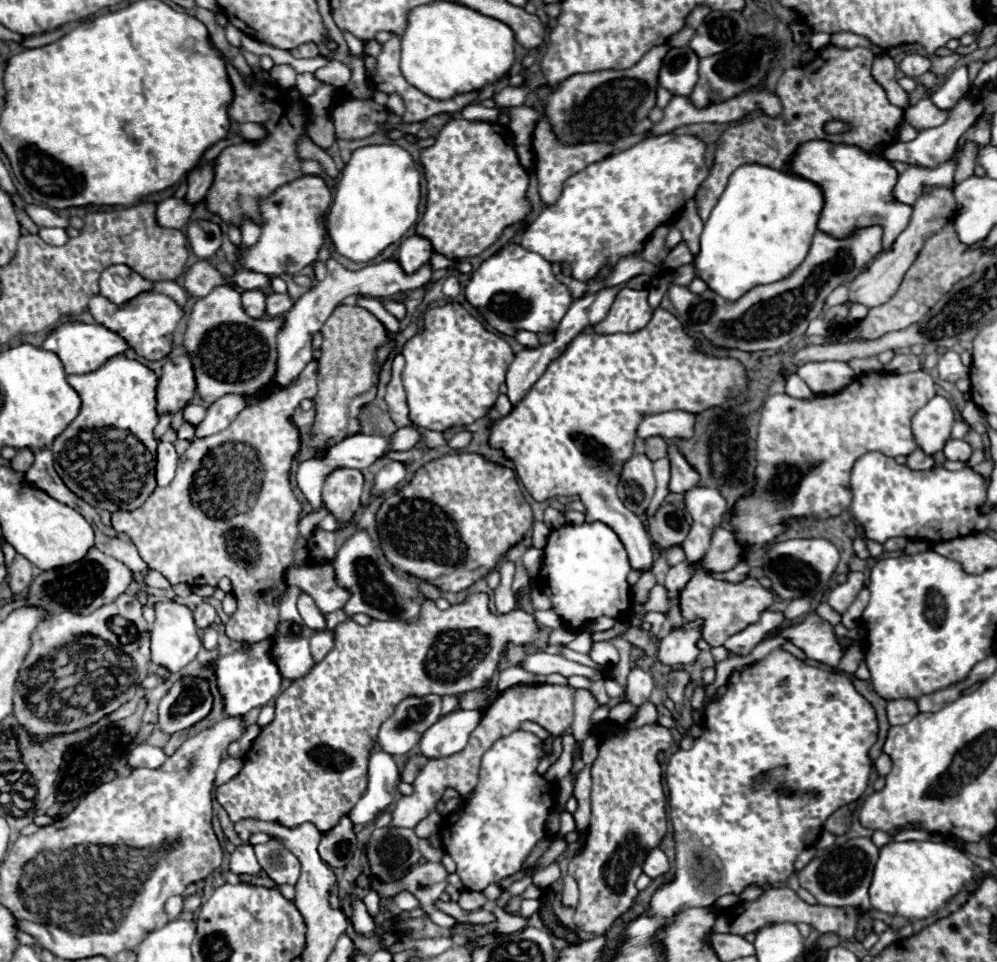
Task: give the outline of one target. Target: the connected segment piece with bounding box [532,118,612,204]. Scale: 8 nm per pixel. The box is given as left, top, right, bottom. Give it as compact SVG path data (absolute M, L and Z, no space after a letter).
M546 118L540 120L540 124L536 126L534 132L534 142L532 142L534 154L536 154L536 176L538 176L538 190L540 190L540 198L544 204L554 204L560 198L562 192L562 184L576 172L584 170L588 164L594 164L602 158L606 158L612 152L610 144L600 144L600 142L592 142L592 144L574 144L574 146L562 146L556 142L556 138L552 136L552 128L548 124Z

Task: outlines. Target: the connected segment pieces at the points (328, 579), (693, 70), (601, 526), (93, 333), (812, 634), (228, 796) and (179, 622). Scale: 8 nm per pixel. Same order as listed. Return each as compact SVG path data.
M330 562L320 566L310 564L304 568L288 568L284 578L286 578L286 584L300 586L306 594L310 594L324 614L344 608L344 604L352 596L348 588L336 582L334 566Z
M688 46L670 48L660 70L660 86L674 96L690 96L698 82L698 60L696 52Z
M604 522L564 524L548 536L538 584L564 624L572 632L580 632L600 616L620 620L632 608L632 594L626 580L630 570L626 548L610 526Z
M66 322L62 326L58 326L42 344L44 350L50 350L54 354L58 354L58 358L62 360L66 374L86 374L92 370L98 370L104 362L108 362L110 358L124 354L130 344L118 336L116 332L108 330L102 324L84 324L84 322Z
M815 612L808 615L800 624L792 624L780 634L802 648L808 658L828 666L838 666L844 650L834 634L834 626L822 620Z
M476 592L476 594L470 594L464 602L460 604L454 604L450 606L448 610L440 610L434 600L430 598L424 598L420 602L420 614L416 620L412 622L404 622L404 620L386 620L386 622L380 622L380 620L372 620L370 624L366 626L360 626L356 624L352 618L338 624L334 628L334 648L326 654L326 658L318 664L312 666L312 670L294 680L284 692L278 694L276 698L276 716L274 720L262 728L262 732L258 734L258 738L254 740L252 748L248 750L248 754L244 756L244 768L240 774L236 774L232 780L228 780L226 784L218 786L216 788L216 800L224 806L224 810L228 812L228 816L232 820L240 820L240 818L258 818L258 820L270 820L270 822L280 822L284 826L300 826L304 822L312 822L320 832L328 832L330 828L334 828L340 820L340 816L348 814L356 800L360 800L360 796L364 794L364 788L368 786L368 758L370 758L370 750L374 748L376 744L376 734L378 734L378 728L380 724L392 716L394 708L398 702L402 702L404 698L408 696L428 696L428 694L438 694L438 696L446 696L446 694L452 694L452 696L464 696L466 692L472 692L472 690L480 690L486 686L486 682L492 678L494 674L494 668L498 666L498 660L500 660L500 654L502 654L502 648L506 642L514 642L514 644L526 644L526 642L534 642L540 634L540 628L536 624L536 620L532 616L528 616L526 612L522 610L512 610L508 614L502 614L502 616L496 616L488 610L488 594L484 592Z
M162 602L156 606L156 622L150 636L152 636L152 662L166 668L168 672L182 670L196 658L198 650L202 648L202 640L192 620L192 612L178 602Z

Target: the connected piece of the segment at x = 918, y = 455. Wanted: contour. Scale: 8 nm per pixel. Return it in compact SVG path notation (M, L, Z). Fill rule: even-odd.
M916 448L916 450L908 456L906 466L912 468L912 470L928 470L928 468L934 466L934 458L928 456L928 454L924 454L920 448Z

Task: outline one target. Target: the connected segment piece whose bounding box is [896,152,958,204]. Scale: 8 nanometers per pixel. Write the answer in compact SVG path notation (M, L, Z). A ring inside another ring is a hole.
M956 154L936 168L910 166L896 184L896 198L904 200L904 204L914 204L926 186L948 186L952 188L952 176L956 170Z

